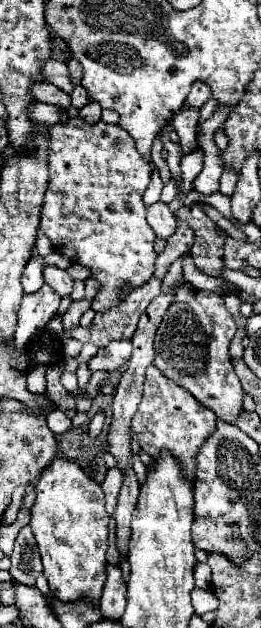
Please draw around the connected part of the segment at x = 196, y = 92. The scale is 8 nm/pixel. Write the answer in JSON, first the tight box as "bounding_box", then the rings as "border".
{"bounding_box":[186,83,210,109],"border":[[[194,83],[192,91],[190,91],[188,99],[186,99],[186,105],[190,109],[200,109],[208,99],[210,99],[210,89],[204,83]]]}

